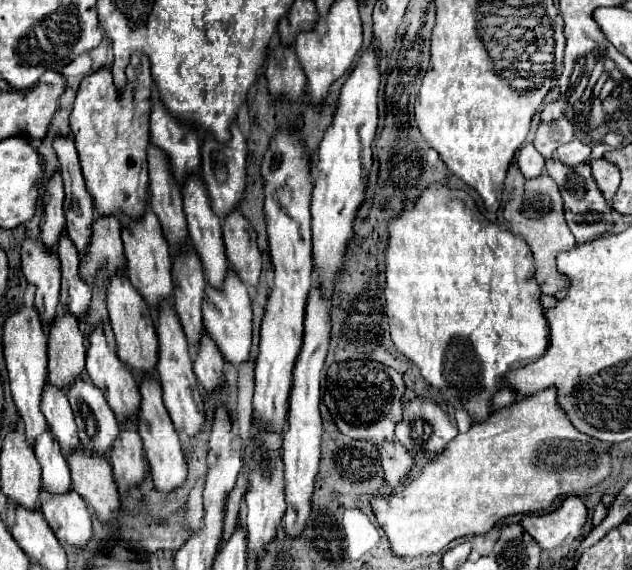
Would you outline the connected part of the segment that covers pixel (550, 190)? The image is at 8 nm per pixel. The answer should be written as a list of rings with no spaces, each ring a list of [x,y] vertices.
[[[539,175],[535,179],[525,181],[523,189],[525,191],[521,197],[513,197],[507,201],[507,205],[503,209],[503,217],[511,223],[511,231],[519,233],[527,241],[527,245],[533,253],[533,259],[535,259],[535,279],[541,287],[541,293],[553,295],[559,289],[567,289],[563,275],[559,275],[559,271],[555,267],[555,257],[557,257],[557,253],[561,253],[565,249],[573,249],[575,237],[571,235],[571,231],[563,219],[563,199],[559,195],[555,181],[549,175]]]

